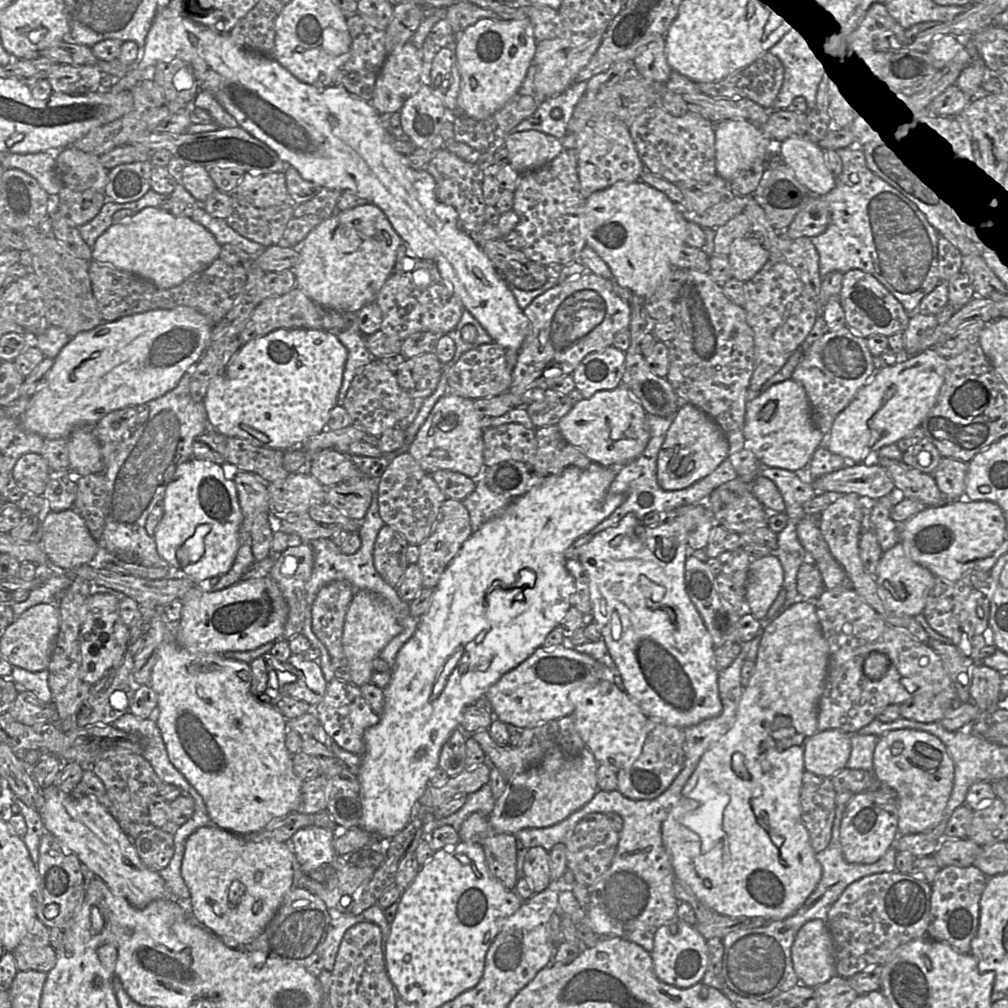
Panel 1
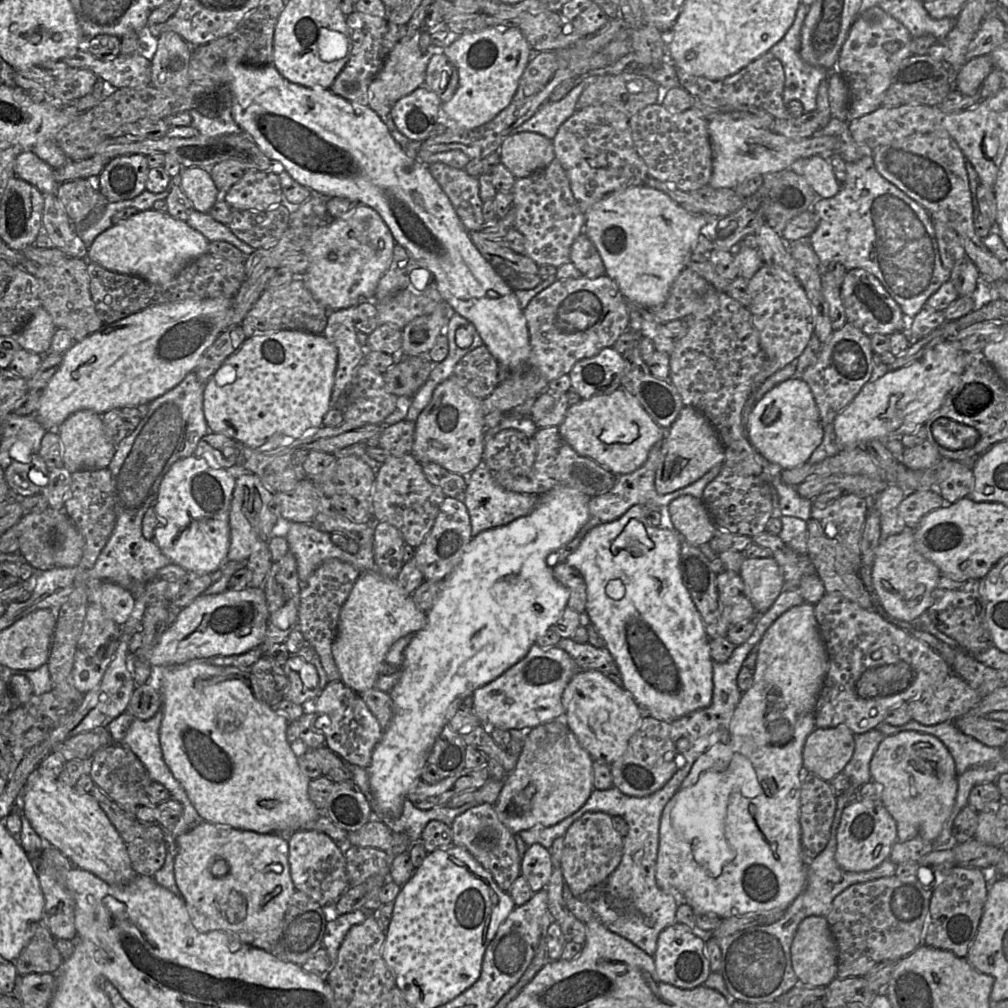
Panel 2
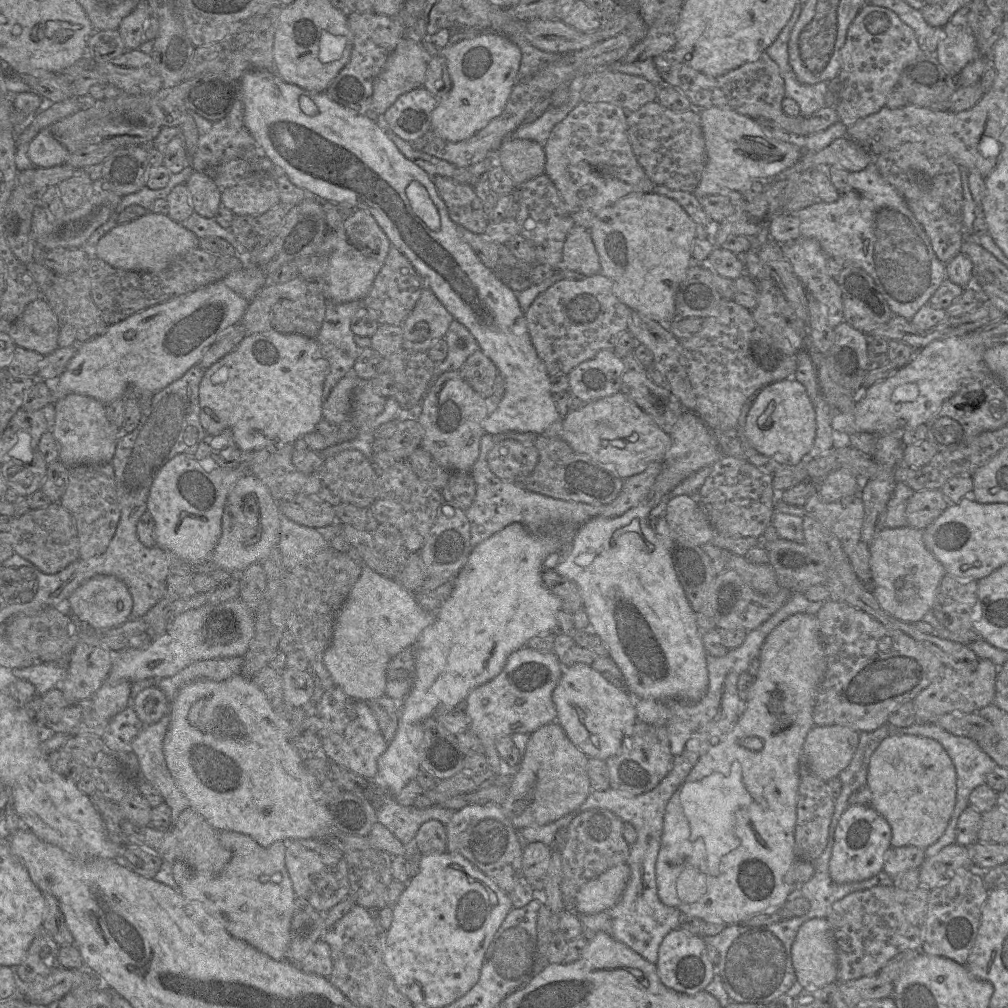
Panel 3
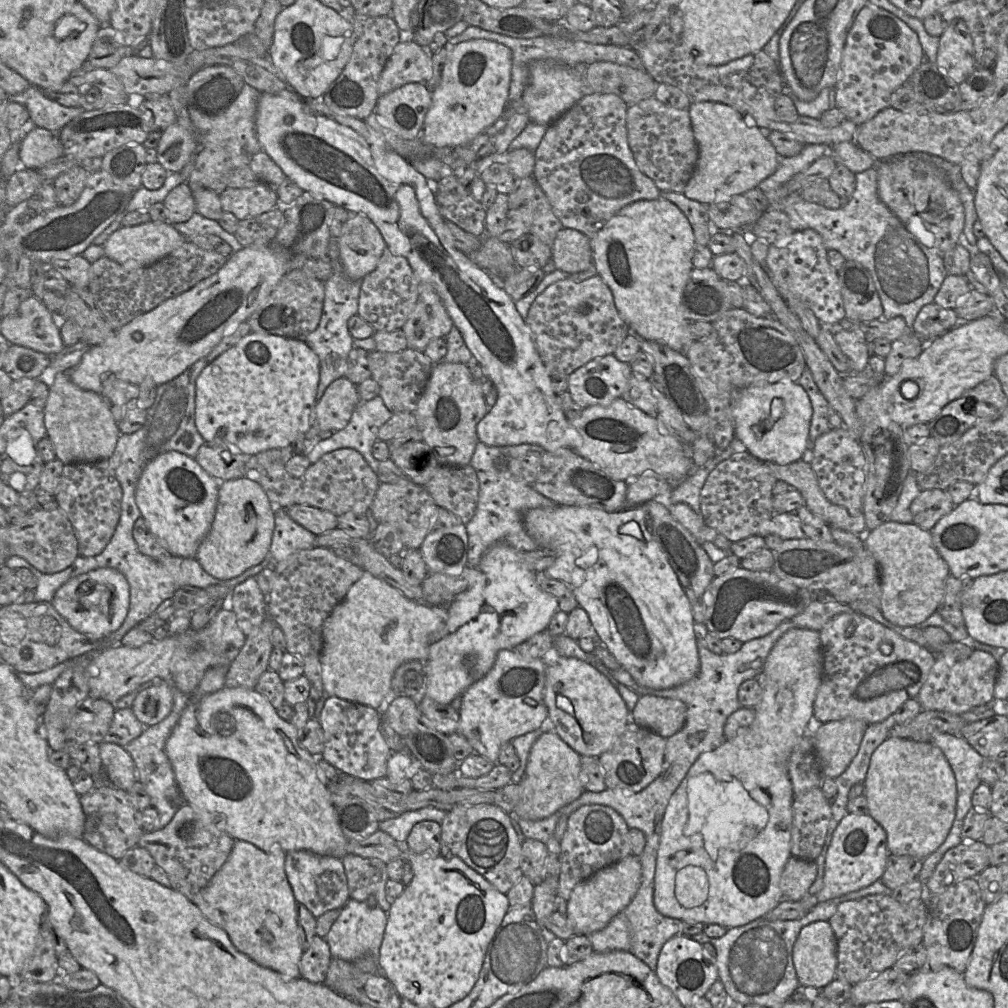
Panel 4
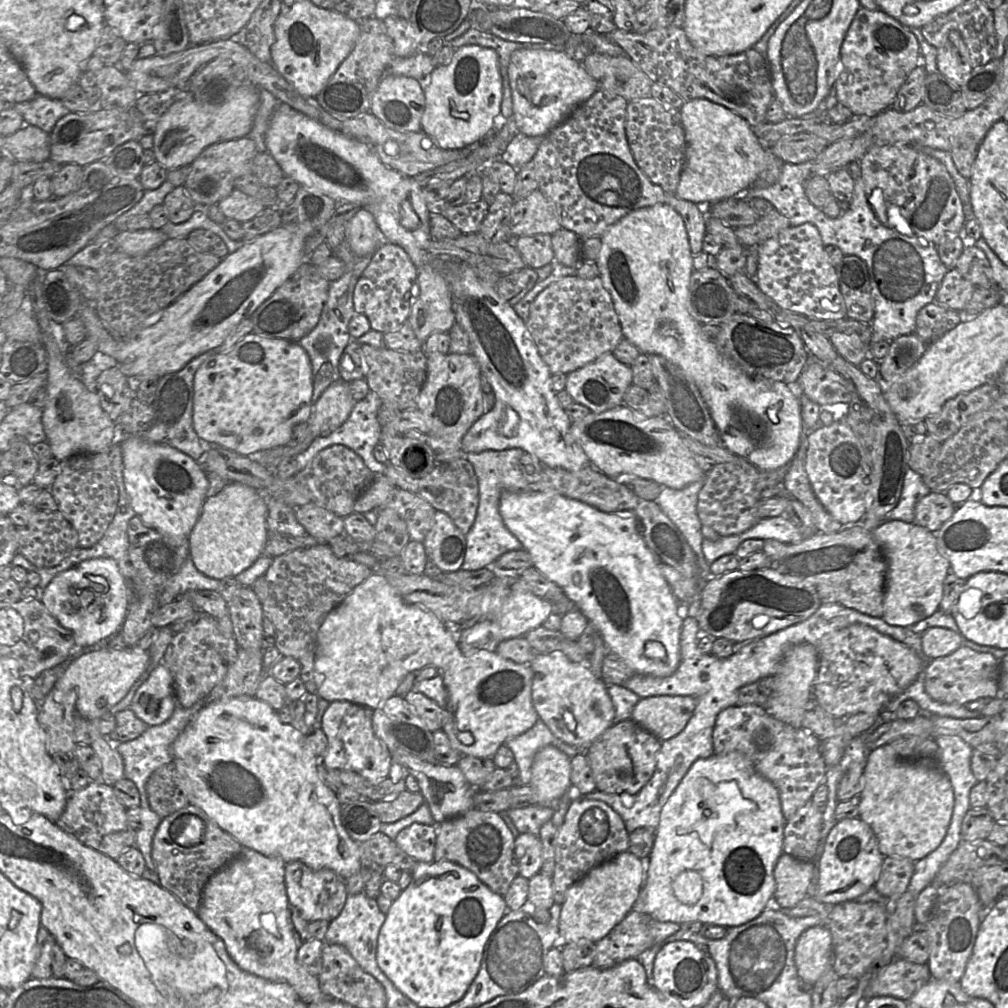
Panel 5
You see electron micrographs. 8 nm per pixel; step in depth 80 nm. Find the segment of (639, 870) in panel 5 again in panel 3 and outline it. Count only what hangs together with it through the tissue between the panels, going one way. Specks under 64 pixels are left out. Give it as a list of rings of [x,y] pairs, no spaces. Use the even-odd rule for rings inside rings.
[[[621,863],[588,881],[572,901],[573,911],[578,915],[609,911],[620,899],[629,876],[629,865]]]

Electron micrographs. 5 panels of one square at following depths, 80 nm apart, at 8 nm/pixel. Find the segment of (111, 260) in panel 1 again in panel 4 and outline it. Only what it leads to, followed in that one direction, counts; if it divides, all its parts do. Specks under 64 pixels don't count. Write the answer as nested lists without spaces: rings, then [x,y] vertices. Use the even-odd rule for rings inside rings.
[[[147,222],[144,224],[121,227],[104,243],[105,256],[124,267],[151,265],[180,247],[187,239],[169,222]]]

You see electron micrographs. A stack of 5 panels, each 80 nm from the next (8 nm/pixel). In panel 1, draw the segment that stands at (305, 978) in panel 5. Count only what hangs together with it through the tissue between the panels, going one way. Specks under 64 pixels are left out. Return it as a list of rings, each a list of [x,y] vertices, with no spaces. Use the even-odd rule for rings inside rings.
[[[215,825],[204,826],[185,842],[181,876],[190,892],[192,914],[200,925],[213,932],[229,948],[239,949],[265,930],[285,895],[294,887],[294,853],[288,842],[253,842]]]

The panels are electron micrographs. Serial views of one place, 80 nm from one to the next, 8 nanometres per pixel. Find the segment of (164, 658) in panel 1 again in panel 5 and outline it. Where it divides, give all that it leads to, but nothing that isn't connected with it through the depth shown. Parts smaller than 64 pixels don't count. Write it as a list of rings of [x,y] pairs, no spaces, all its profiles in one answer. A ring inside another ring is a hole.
[[[241,696],[206,705],[175,739],[172,752],[189,804],[202,809],[242,848],[280,857],[286,863],[301,861],[313,870],[330,869],[344,880],[359,870],[359,843],[350,838],[341,822],[341,804],[320,776],[320,758],[309,747],[302,727],[283,724],[266,702]]]

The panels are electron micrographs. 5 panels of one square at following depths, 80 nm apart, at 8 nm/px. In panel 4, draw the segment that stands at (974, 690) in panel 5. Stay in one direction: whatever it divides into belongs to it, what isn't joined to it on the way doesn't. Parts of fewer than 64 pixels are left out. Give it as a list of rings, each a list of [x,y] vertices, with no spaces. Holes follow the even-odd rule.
[[[974,649],[964,660],[937,657],[917,698],[923,710],[961,715],[994,700],[999,661],[990,653]]]

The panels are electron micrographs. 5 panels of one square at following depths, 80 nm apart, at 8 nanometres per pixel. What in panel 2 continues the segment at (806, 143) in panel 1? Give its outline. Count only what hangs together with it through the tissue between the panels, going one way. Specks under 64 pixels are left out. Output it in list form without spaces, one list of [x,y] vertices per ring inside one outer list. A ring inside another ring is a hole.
[[[820,155],[799,159],[789,167],[805,178],[818,198],[830,198],[840,190],[828,160]]]

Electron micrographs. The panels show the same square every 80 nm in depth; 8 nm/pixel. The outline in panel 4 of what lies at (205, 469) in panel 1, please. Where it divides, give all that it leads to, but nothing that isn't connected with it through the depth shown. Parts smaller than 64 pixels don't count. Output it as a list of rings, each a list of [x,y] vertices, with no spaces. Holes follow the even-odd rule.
[[[169,451],[144,468],[136,487],[135,501],[148,528],[171,555],[196,558],[198,547],[211,528],[222,482],[224,480],[210,476],[194,458]]]

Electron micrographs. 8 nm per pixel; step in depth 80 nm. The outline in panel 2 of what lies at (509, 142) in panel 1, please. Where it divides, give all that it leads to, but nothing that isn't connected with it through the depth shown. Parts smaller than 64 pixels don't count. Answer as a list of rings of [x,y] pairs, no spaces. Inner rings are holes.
[[[532,131],[507,136],[499,153],[501,163],[516,179],[547,167],[555,158],[553,141]]]

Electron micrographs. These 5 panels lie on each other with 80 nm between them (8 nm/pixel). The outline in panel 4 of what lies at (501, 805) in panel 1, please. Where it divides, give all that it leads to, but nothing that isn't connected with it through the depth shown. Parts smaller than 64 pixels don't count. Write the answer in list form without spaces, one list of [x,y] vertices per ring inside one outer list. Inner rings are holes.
[[[545,727],[531,747],[522,781],[520,799],[514,808],[517,818],[541,820],[570,804],[585,791],[582,781],[581,755],[566,744],[559,735]]]

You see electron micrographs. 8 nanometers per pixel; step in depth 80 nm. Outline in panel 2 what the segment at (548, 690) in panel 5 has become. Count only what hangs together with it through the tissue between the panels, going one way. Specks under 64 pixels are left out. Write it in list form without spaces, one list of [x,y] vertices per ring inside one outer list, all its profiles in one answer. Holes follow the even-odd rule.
[[[579,670],[562,694],[563,721],[594,760],[611,765],[626,752],[631,736],[645,713],[632,695],[603,673]]]

